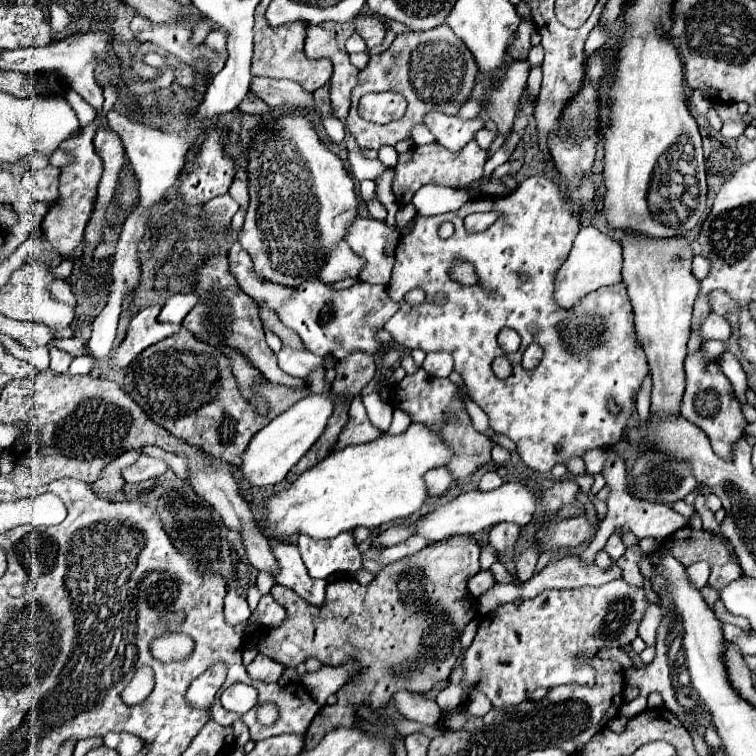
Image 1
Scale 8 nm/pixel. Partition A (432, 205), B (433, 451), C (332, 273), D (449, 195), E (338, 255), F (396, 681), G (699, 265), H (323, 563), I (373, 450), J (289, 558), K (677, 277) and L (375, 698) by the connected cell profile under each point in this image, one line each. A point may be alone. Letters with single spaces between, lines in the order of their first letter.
A D
B I
C E
F L
G
H
J
K

